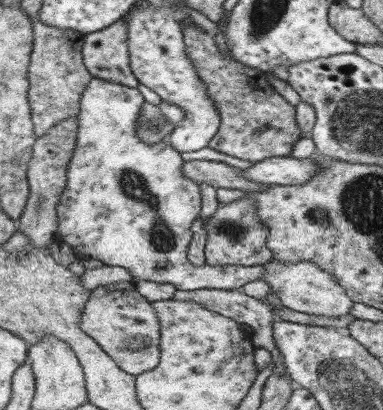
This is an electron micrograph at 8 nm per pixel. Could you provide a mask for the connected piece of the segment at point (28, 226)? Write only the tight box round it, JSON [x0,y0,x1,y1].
[17,118,78,248]

